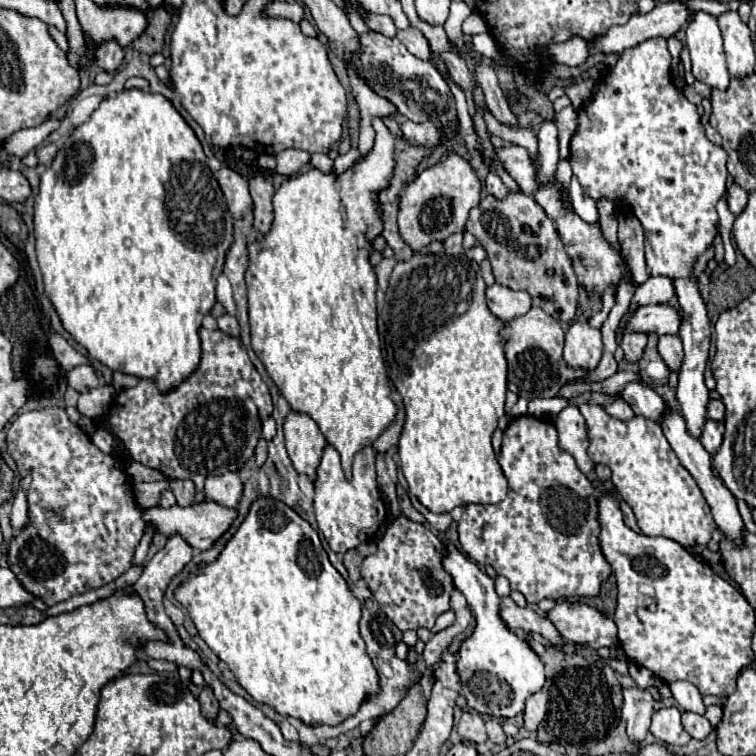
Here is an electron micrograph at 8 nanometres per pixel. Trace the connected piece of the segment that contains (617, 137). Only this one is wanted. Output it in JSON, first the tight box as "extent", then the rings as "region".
{"extent":[569,37,727,439],"region":[[[661,37],[645,41],[621,55],[617,65],[611,67],[609,75],[597,87],[593,99],[579,109],[577,129],[569,145],[569,163],[573,175],[583,187],[585,197],[591,197],[595,201],[607,199],[615,203],[621,211],[629,209],[641,221],[641,227],[645,231],[645,261],[649,267],[649,275],[667,277],[673,281],[675,295],[685,315],[685,327],[681,327],[679,335],[683,341],[685,359],[679,371],[677,399],[681,403],[691,437],[699,439],[707,421],[709,403],[709,389],[705,387],[703,373],[709,359],[711,325],[707,319],[705,301],[697,287],[695,263],[713,243],[717,233],[719,217],[715,205],[725,195],[727,151],[705,137],[697,107],[689,103],[681,91],[675,89],[669,77],[669,65],[663,63],[671,63],[671,55],[667,51],[667,41]]]}

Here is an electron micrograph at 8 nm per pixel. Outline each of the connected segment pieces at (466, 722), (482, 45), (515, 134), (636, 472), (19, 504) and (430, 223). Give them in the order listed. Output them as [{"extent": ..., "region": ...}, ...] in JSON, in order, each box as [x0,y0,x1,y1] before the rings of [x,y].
[{"extent":[459,711,487,743],"region":[[[465,711],[461,715],[459,721],[459,735],[471,743],[485,743],[487,741],[487,733],[485,733],[485,725],[479,713],[475,711]]]},{"extent":[472,32,497,58],"region":[[[490,32],[474,35],[472,37],[474,49],[487,57],[495,58],[497,55],[497,42]]]},{"extent":[483,113,539,161],"region":[[[485,113],[483,119],[485,119],[485,123],[487,123],[487,129],[489,129],[493,135],[497,135],[497,137],[513,143],[513,145],[525,147],[525,149],[529,151],[529,157],[531,157],[533,161],[539,159],[539,149],[537,149],[537,147],[539,147],[539,141],[537,141],[537,135],[535,135],[535,131],[533,131],[531,127],[507,127],[507,125],[495,121],[491,113]]]},{"extent":[579,403,717,549],"region":[[[581,403],[579,411],[587,423],[589,455],[593,463],[611,467],[611,483],[615,485],[617,495],[631,505],[641,533],[673,539],[685,549],[707,545],[717,525],[713,523],[713,515],[697,481],[685,471],[675,451],[669,447],[659,423],[645,417],[619,421],[609,417],[603,407],[587,403]]]},{"extent":[9,477,29,531],"region":[[[25,477],[19,487],[17,487],[17,495],[15,495],[15,503],[13,503],[13,511],[9,515],[9,523],[11,529],[17,531],[27,523],[27,499],[25,499],[25,487],[29,487],[29,477]]]},{"extent":[399,153,481,251],"region":[[[451,153],[445,161],[427,167],[419,173],[419,177],[401,193],[399,203],[399,235],[413,249],[421,251],[431,241],[445,241],[449,235],[463,231],[469,209],[479,205],[481,183],[473,173],[471,165]]]}]

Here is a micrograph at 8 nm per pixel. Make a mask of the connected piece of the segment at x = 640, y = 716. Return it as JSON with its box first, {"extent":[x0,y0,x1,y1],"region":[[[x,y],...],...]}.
{"extent":[623,687,653,741],"region":[[[627,687],[623,689],[623,721],[627,723],[627,735],[633,741],[643,741],[653,713],[653,695],[647,689]]]}

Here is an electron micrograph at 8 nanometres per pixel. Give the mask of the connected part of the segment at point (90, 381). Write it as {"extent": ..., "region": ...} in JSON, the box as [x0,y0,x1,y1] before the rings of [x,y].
{"extent":[67,365,99,393],"region":[[[79,365],[79,367],[75,367],[67,375],[67,383],[77,393],[85,393],[85,391],[91,391],[91,389],[97,389],[99,387],[99,379],[97,379],[95,371],[91,369],[91,365]]]}

